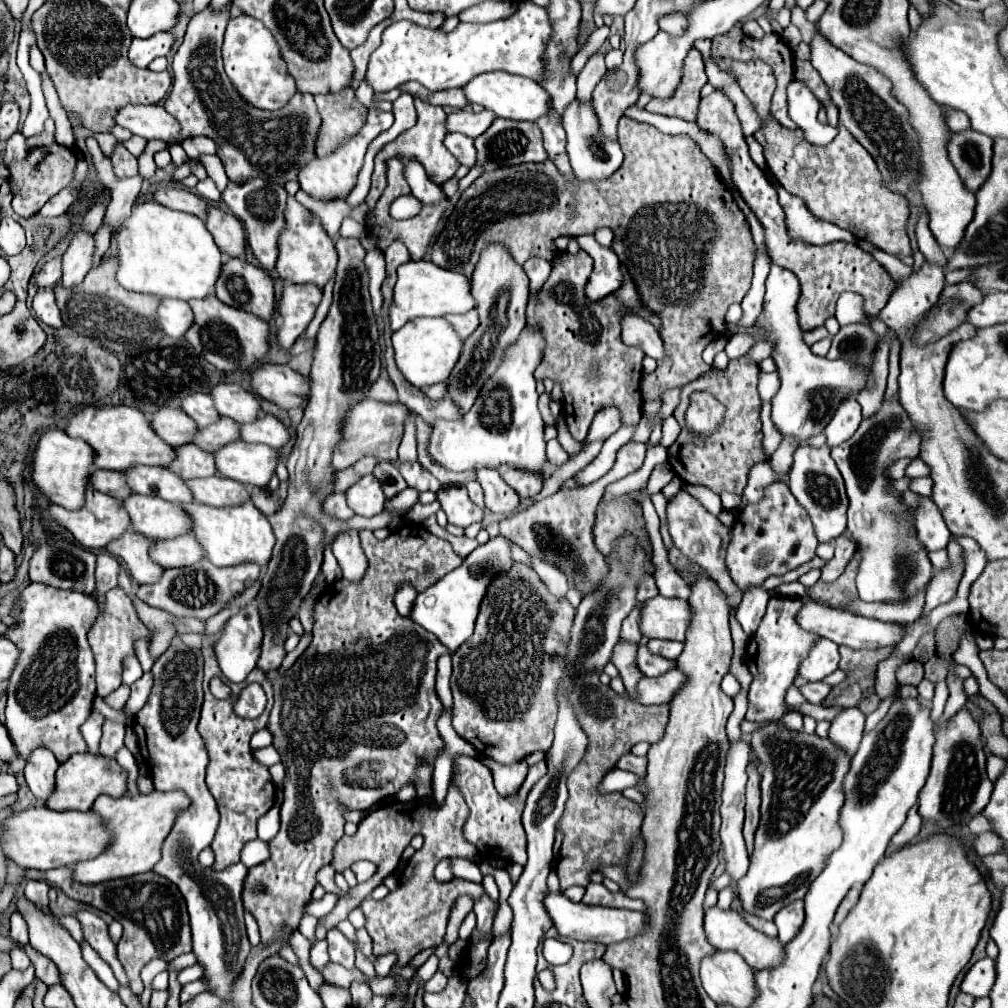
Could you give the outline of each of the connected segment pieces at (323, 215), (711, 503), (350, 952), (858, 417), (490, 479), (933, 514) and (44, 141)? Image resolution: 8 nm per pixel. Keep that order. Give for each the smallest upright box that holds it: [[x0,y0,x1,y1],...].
[[296,190,368,238],[686,486,722,516],[326,928,354,970],[824,398,862,448],[478,470,520,512],[914,496,952,552],[26,119,55,150]]

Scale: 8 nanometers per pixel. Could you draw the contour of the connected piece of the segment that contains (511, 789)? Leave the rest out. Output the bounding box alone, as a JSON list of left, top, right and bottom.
[484,758,528,796]

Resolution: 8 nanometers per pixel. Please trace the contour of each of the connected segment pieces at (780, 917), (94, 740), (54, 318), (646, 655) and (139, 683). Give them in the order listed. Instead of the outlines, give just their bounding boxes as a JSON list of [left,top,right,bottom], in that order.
[[774,900,804,944],[82,712,104,754],[34,290,62,328],[638,638,676,676],[124,672,152,714]]

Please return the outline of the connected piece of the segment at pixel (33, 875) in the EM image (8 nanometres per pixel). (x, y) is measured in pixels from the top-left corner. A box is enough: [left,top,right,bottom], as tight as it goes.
[26,866,192,995]

